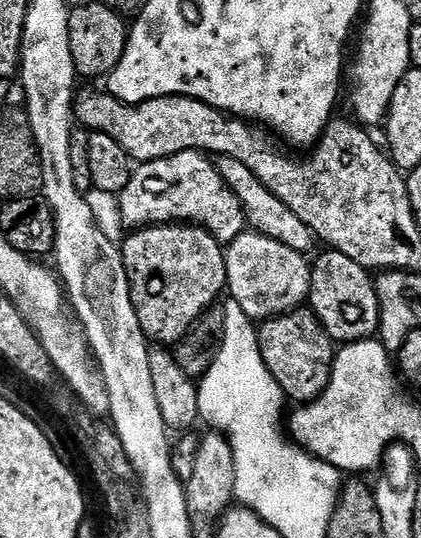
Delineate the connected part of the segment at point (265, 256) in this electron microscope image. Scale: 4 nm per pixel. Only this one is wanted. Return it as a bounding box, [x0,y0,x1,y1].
[226,232,313,320]

